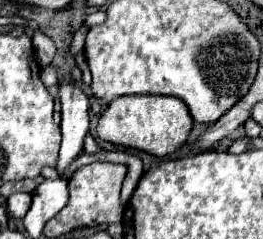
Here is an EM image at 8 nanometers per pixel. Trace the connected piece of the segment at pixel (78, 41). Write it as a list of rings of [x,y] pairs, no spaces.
[[[81,26],[74,34],[71,47],[69,48],[69,55],[76,56],[77,53],[83,51],[85,38],[88,33],[89,28]]]

